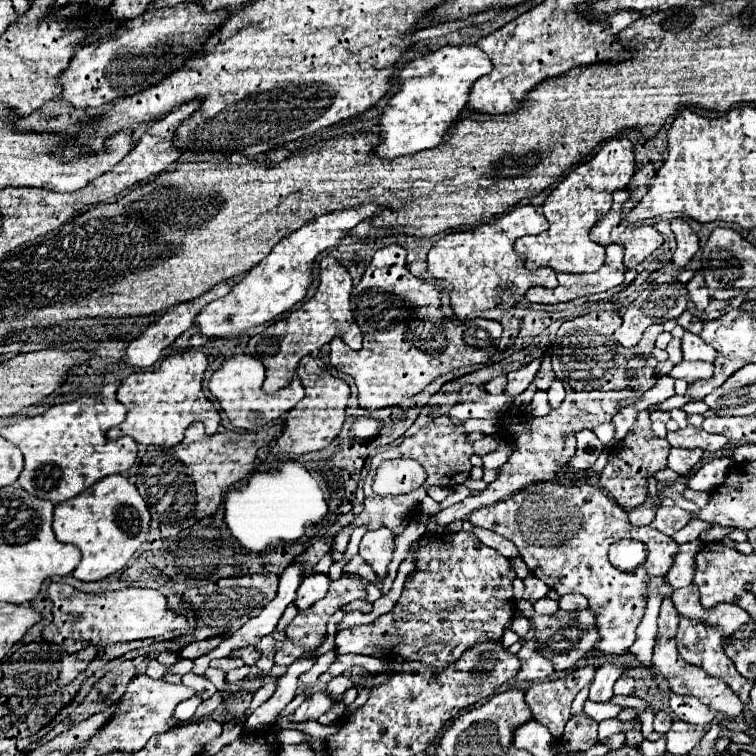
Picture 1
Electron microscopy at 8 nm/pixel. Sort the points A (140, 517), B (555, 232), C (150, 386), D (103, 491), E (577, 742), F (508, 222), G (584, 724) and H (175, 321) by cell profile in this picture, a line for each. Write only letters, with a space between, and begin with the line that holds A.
A D
B
C
E G
F
H

